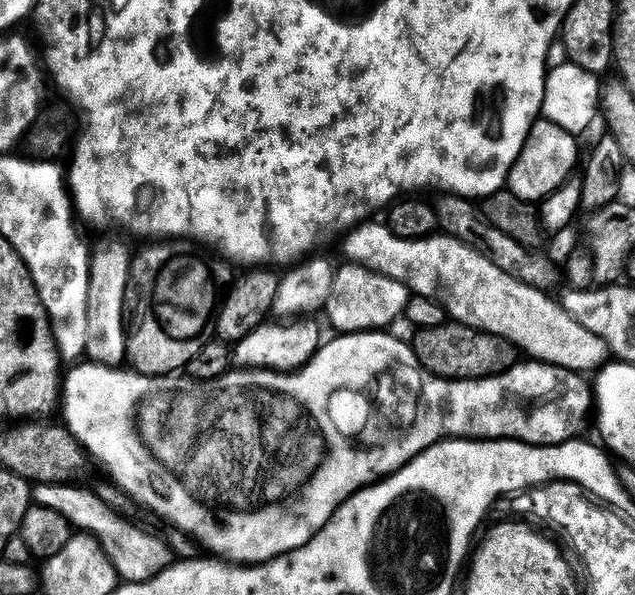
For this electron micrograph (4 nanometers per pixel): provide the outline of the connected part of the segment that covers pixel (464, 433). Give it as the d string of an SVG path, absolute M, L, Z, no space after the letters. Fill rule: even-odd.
M379 330L360 331L360 333L357 335L338 334L336 337L333 337L337 339L331 340L330 343L328 340L328 342L326 342L324 346L322 346L321 350L318 351L316 357L313 358L307 366L302 367L300 371L290 371L288 373L284 371L251 371L248 369L231 369L226 375L220 375L219 377L215 377L214 379L193 379L188 375L188 373L174 373L172 375L140 375L138 371L126 369L124 366L121 365L115 367L106 367L102 363L85 361L82 362L80 365L77 365L82 365L82 367L77 367L74 369L73 372L70 373L70 375L68 372L68 374L64 376L63 394L60 396L59 399L59 411L62 411L62 413L65 414L65 420L63 420L64 426L67 428L69 434L72 435L73 438L76 439L80 446L83 448L84 454L88 456L88 458L90 455L90 457L93 458L94 461L97 462L98 465L101 466L107 474L109 474L106 476L108 476L108 478L112 480L112 482L115 483L118 487L124 490L125 493L128 494L130 498L132 498L140 508L145 508L149 511L153 511L154 514L157 515L158 520L165 522L166 519L166 521L170 523L168 525L170 528L182 531L183 534L188 535L189 538L192 539L199 548L204 549L205 551L206 549L209 550L206 552L208 552L210 556L216 557L218 560L224 561L229 565L256 565L259 563L270 563L271 560L277 559L281 555L286 555L287 553L291 553L295 549L299 549L303 545L307 545L307 541L311 541L312 539L314 539L314 537L319 534L323 528L325 528L328 521L333 517L334 514L336 514L337 510L341 508L341 506L346 503L349 498L351 498L352 495L354 495L355 493L359 493L365 487L371 487L379 484L381 480L388 477L388 475L394 475L396 471L398 471L399 469L403 469L415 457L419 457L424 451L426 451L427 449L431 449L437 443L443 443L447 439L515 439L518 443L530 443L531 445L535 445L536 447L554 447L555 445L559 445L560 443L567 443L570 439L578 438L578 436L582 434L581 430L583 430L585 427L585 418L587 418L588 415L590 418L591 408L594 406L595 403L595 395L594 392L591 390L590 384L588 387L588 385L585 384L583 380L581 380L584 378L582 378L582 376L576 371L568 371L567 369L563 369L563 373L567 374L561 377L561 403L559 403L559 405L551 405L551 403L533 403L533 361L518 362L517 366L511 368L510 371L508 371L507 373L503 373L502 375L496 375L495 377L487 377L486 379L441 379L437 375L432 375L427 368L421 366L421 362L417 359L417 354L415 354L412 346L410 346L410 344L406 342L406 340L404 343L403 340L396 339L395 336L389 334L393 333L386 333L384 330ZM187 393L191 395L189 399L185 399L185 397L183 397L183 399L179 399L181 395L187 395ZM175 401L179 401L179 403L187 403L187 405L189 405L189 403L195 403L197 407L199 407L199 405L203 407L203 403L205 403L205 405L209 405L211 401L223 401L223 403L225 403L223 407L229 407L229 411L239 411L237 407L241 407L241 415L243 415L243 417L239 415L239 419L243 419L243 421L245 421L245 425L247 425L247 431L249 431L249 433L251 433L251 431L255 433L255 445L263 445L263 443L305 443L305 517L301 517L301 521L291 521L291 525L289 525L289 527L285 525L285 521L273 521L273 523L275 523L273 527L251 527L251 519L253 519L253 517L247 517L245 513L243 513L243 515L239 515L239 513L231 513L231 493L229 493L229 491L227 491L227 495L225 495L225 497L203 497L203 495L195 495L195 497L191 497L191 495L165 495L165 471L161 471L161 429L163 429L163 425L161 425L161 423L163 423L163 419L165 419L165 415L163 415L163 413L167 413L167 411L169 411L169 405L171 405L171 403L175 403Z

